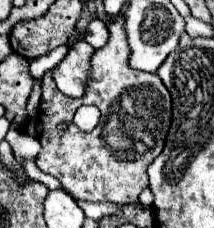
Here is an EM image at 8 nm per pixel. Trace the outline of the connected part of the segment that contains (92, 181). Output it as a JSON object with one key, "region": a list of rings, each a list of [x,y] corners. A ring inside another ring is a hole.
{"region":[[[114,18],[108,24],[110,30],[110,40],[104,48],[96,50],[92,54],[92,66],[90,66],[90,82],[84,88],[84,96],[82,98],[68,98],[62,96],[56,88],[54,82],[50,80],[50,72],[44,76],[42,80],[42,100],[38,106],[40,112],[40,122],[44,124],[46,132],[40,136],[40,144],[42,150],[38,154],[38,168],[54,178],[58,178],[64,186],[64,190],[68,194],[72,194],[74,198],[80,200],[88,200],[88,202],[112,202],[112,204],[136,204],[138,194],[148,188],[148,166],[154,162],[154,158],[162,152],[164,148],[164,140],[170,128],[170,110],[172,110],[172,100],[170,94],[166,90],[166,86],[162,84],[162,80],[158,80],[156,74],[148,74],[148,72],[134,72],[128,64],[126,64],[126,56],[130,54],[130,48],[126,48],[126,36],[122,32],[122,18]],[[82,104],[94,104],[98,106],[98,110],[102,112],[100,124],[92,130],[92,132],[82,132],[76,124],[72,124],[74,112],[82,106]],[[60,122],[68,122],[68,130],[60,132],[58,124]],[[112,142],[128,142],[124,148],[114,150],[110,148]]]}

